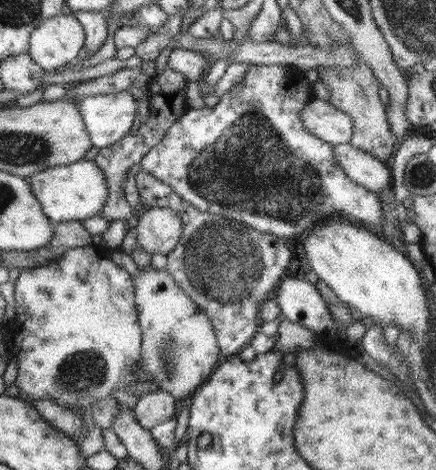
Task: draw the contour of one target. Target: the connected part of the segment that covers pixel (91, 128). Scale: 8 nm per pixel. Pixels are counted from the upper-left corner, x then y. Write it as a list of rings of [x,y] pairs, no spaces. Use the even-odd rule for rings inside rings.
[[[130,91],[83,97],[76,102],[85,131],[95,148],[105,148],[127,136],[137,118],[137,100]]]

